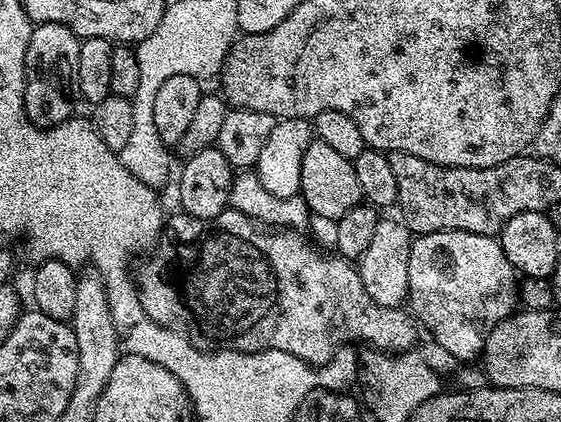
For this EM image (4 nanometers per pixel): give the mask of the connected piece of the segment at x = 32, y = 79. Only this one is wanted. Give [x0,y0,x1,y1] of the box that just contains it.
[25,24,81,127]

